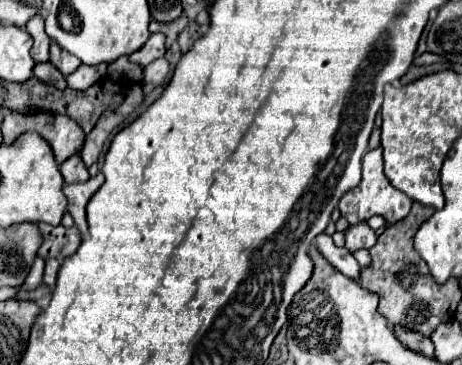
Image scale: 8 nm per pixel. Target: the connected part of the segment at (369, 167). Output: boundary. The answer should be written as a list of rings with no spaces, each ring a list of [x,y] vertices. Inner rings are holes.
[[[377,147],[377,149],[369,149],[365,153],[365,157],[363,157],[363,179],[361,179],[361,183],[353,191],[347,191],[341,197],[339,209],[347,217],[347,221],[351,225],[359,223],[363,219],[369,219],[373,215],[383,215],[387,219],[387,223],[395,223],[395,221],[403,219],[409,213],[411,203],[413,201],[403,191],[397,191],[389,183],[389,179],[385,177],[385,173],[383,173],[383,149]]]

